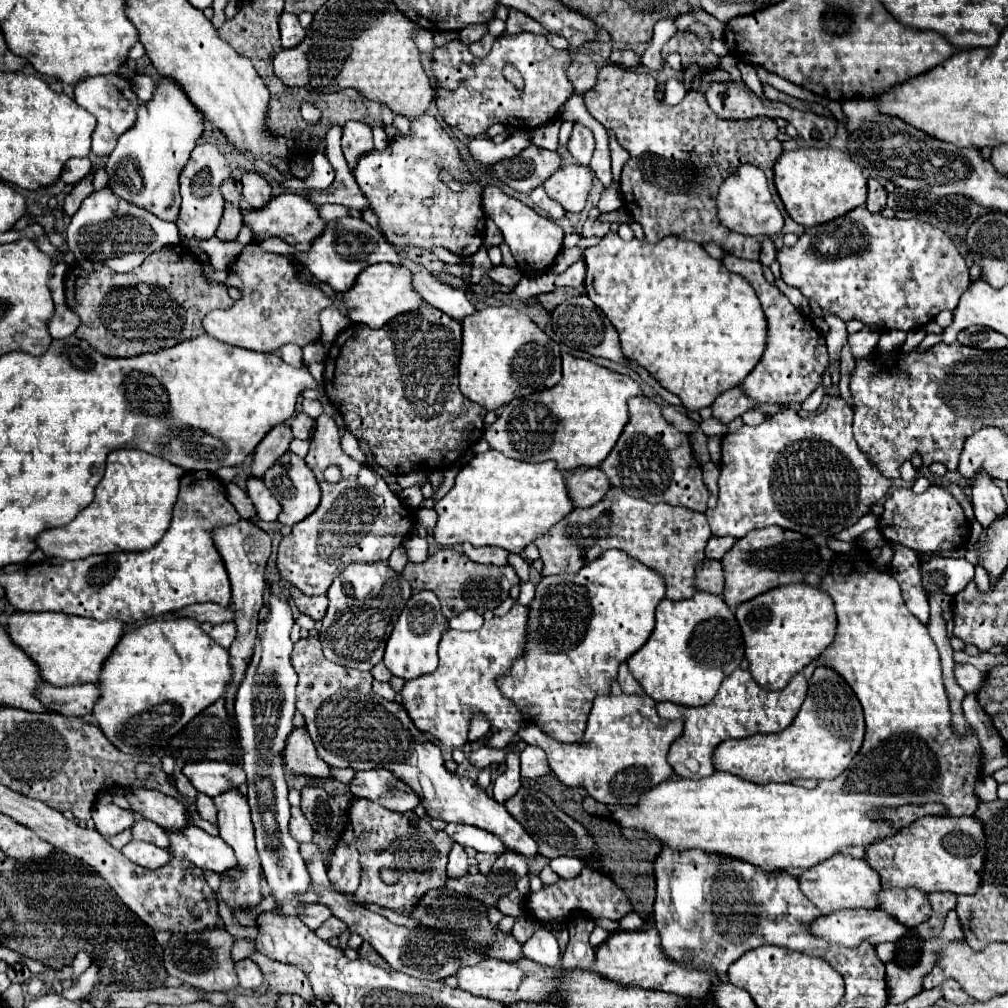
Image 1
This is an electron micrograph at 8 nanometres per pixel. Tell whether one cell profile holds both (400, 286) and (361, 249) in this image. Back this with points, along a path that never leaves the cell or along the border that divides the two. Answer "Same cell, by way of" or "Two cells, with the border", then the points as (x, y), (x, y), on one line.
Two cells, with the border (336, 292), (349, 291), (360, 271), (370, 265), (378, 263), (391, 263), (393, 266), (404, 265)

